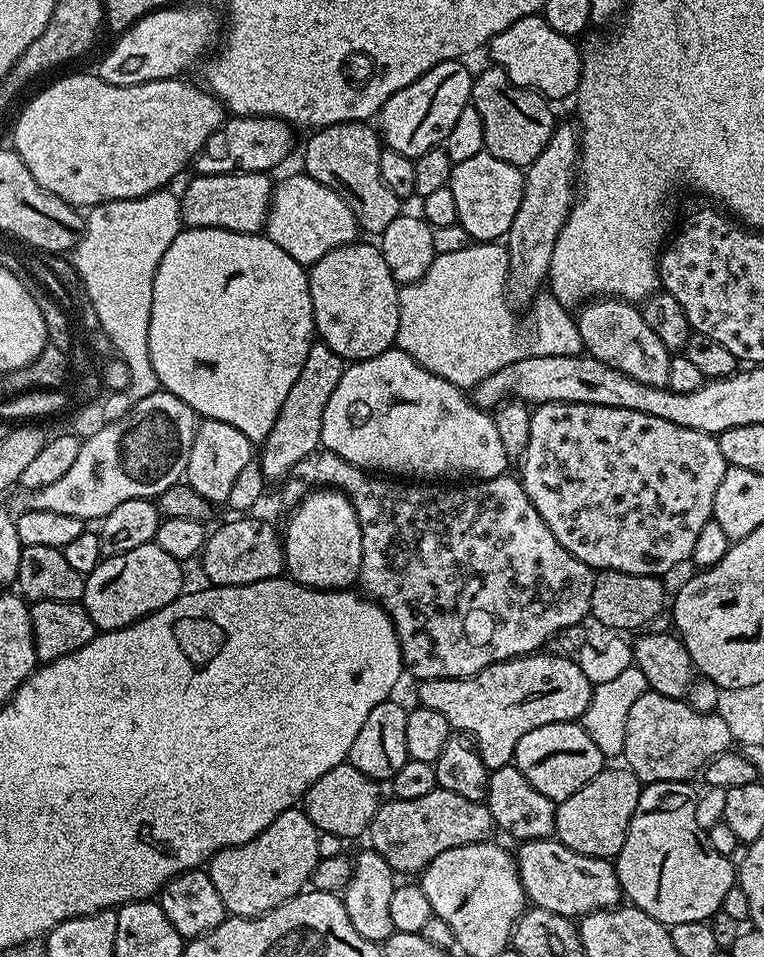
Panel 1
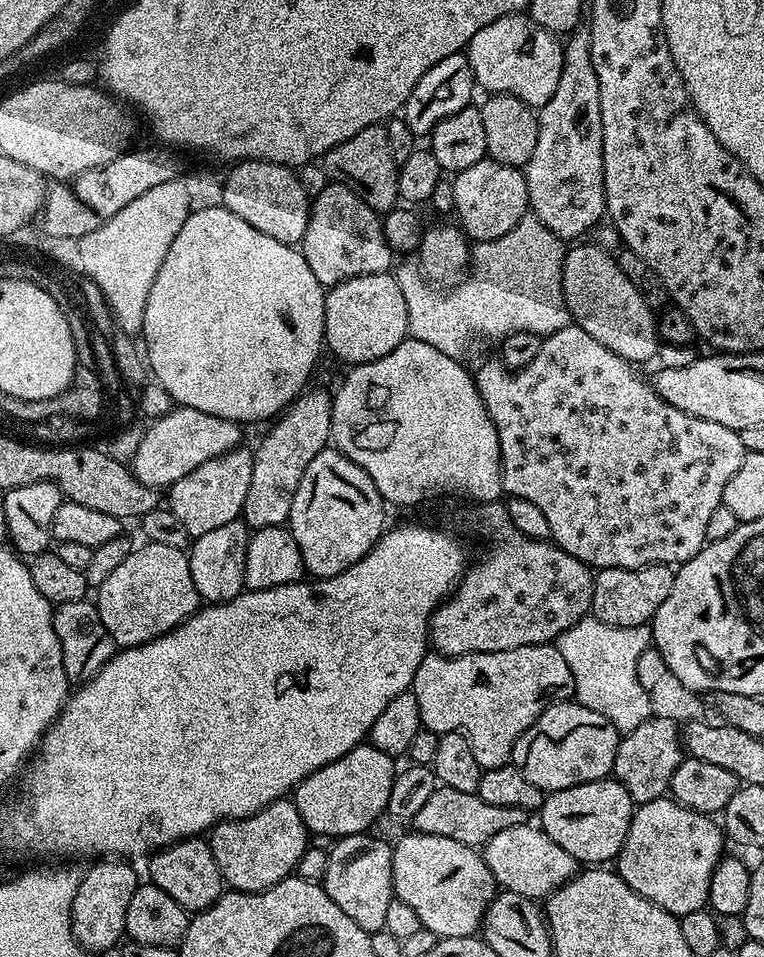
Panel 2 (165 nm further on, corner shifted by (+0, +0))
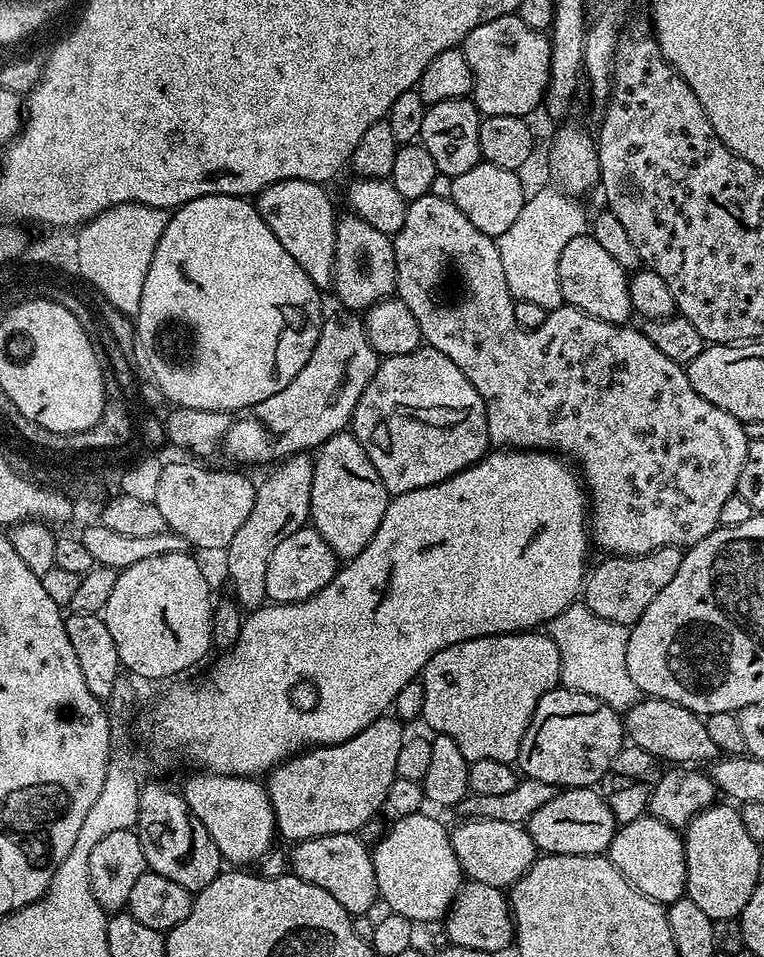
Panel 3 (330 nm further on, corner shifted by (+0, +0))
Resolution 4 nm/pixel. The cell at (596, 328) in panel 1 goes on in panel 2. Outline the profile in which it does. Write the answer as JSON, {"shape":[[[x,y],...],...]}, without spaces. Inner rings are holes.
{"shape":[[[576,242],[565,251],[562,266],[564,300],[568,303],[569,317],[590,338],[602,342],[606,350],[614,350],[634,366],[641,366],[658,352],[657,317],[644,301],[644,294],[622,274],[617,257],[603,252],[596,244]]]}

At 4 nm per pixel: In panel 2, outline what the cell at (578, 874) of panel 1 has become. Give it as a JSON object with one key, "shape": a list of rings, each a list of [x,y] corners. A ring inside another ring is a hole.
{"shape":[[[525,822],[494,834],[494,838],[483,845],[482,855],[486,866],[490,866],[490,874],[494,874],[497,885],[503,891],[522,894],[540,902],[576,875],[578,862],[566,854],[566,850],[562,850],[562,846],[558,846],[558,842],[554,842],[554,838],[550,838],[550,834],[546,834],[543,828],[532,824]]]}

